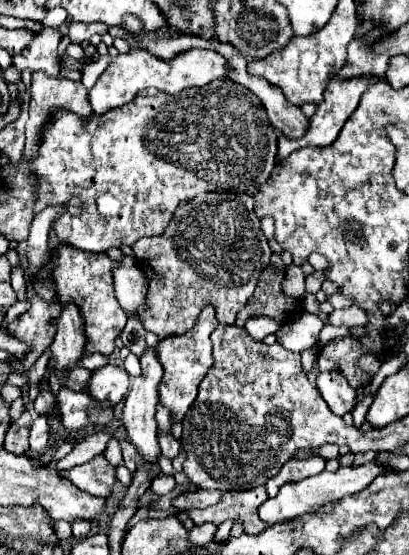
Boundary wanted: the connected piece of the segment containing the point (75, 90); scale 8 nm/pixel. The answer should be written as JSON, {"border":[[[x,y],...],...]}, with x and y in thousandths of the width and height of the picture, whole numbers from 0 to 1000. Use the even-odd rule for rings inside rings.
{"border":[[[86,130],[76,148],[76,191],[61,256],[61,277],[71,285],[76,270],[86,270],[86,241],[95,241],[95,227],[105,227],[105,213],[115,213],[125,198],[154,195],[183,198],[183,205],[193,205],[198,213],[218,213],[227,202],[218,187],[218,162],[198,148]]]}

